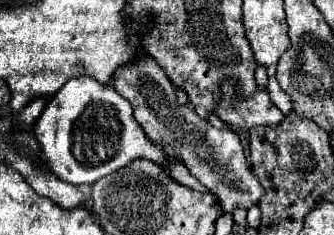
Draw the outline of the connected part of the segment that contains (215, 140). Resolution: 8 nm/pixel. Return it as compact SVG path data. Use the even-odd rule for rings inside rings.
M142 55L136 63L130 63L130 67L120 67L112 79L112 85L124 99L130 101L134 117L146 137L154 145L178 155L190 175L196 177L212 195L216 195L226 213L232 213L236 207L250 209L252 205L258 205L264 195L264 187L258 177L254 177L252 167L246 161L240 135L232 129L216 129L206 119L200 119L192 105L180 105L176 99L176 87L152 57Z

